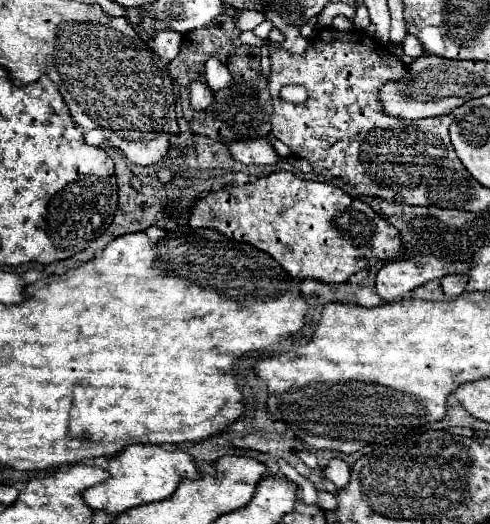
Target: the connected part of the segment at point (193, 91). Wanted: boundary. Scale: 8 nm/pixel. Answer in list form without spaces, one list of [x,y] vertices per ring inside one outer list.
[[[200,82],[190,84],[190,102],[192,102],[194,110],[208,108],[212,104],[212,100],[214,100],[212,90],[206,84],[200,84]]]

